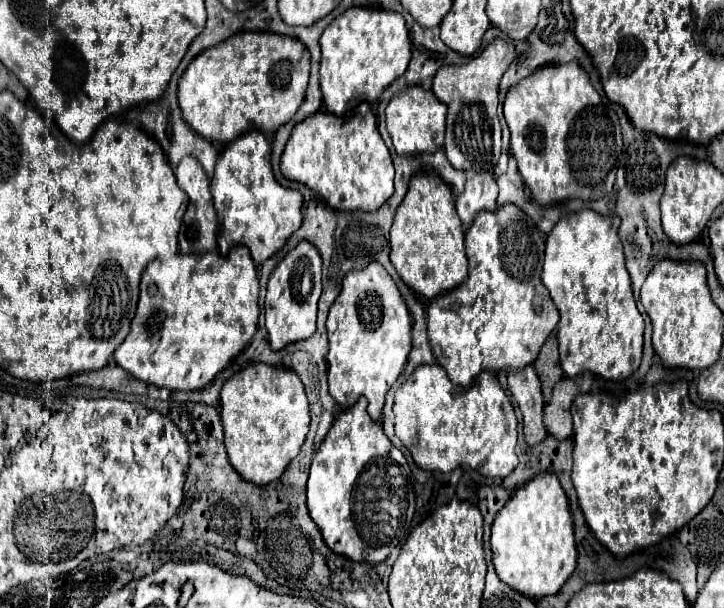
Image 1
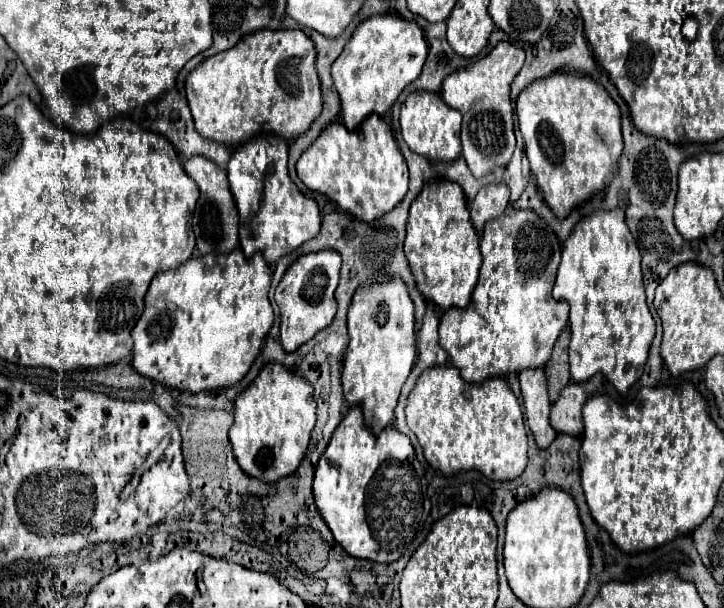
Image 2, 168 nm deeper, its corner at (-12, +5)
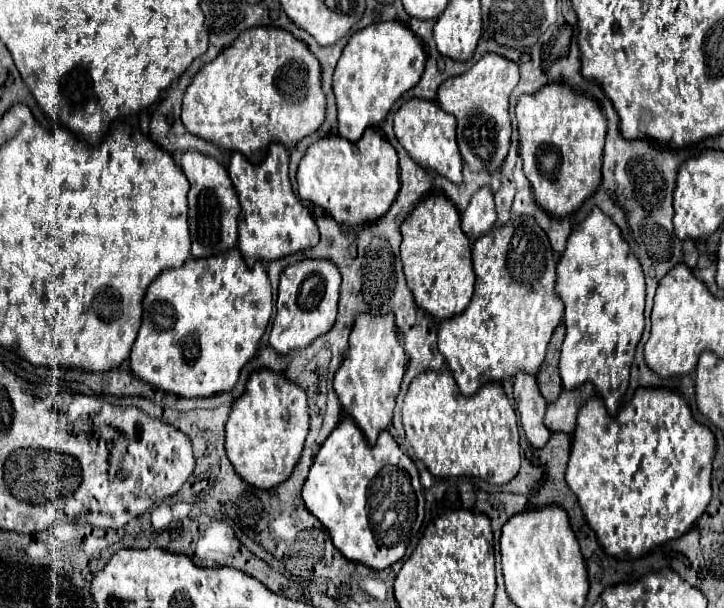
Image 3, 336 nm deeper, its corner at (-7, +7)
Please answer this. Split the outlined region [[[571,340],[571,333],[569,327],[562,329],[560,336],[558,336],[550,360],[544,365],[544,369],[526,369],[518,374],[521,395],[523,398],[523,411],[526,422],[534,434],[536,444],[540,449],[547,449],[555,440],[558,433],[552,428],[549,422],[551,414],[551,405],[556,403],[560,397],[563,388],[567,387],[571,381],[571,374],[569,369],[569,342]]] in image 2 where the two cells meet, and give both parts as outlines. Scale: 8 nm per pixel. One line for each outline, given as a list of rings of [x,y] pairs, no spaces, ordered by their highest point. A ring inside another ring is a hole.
[[[569,327],[562,329],[558,336],[550,360],[544,365],[547,378],[547,391],[551,404],[556,403],[563,388],[571,381],[569,369],[569,342],[571,333]]]
[[[542,368],[522,370],[518,378],[526,422],[534,434],[538,448],[547,449],[558,433],[549,422],[552,404],[548,397],[545,371]]]

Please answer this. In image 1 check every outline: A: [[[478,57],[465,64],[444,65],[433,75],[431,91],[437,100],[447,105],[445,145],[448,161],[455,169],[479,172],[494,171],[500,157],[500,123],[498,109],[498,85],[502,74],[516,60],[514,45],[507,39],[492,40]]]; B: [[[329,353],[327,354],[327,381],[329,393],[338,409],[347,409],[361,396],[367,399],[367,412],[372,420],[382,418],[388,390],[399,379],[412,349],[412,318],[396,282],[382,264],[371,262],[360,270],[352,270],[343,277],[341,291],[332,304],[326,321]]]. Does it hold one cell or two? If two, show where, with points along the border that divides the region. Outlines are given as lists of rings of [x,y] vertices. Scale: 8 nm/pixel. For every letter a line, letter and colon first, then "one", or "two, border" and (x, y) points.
A: one
B: one

